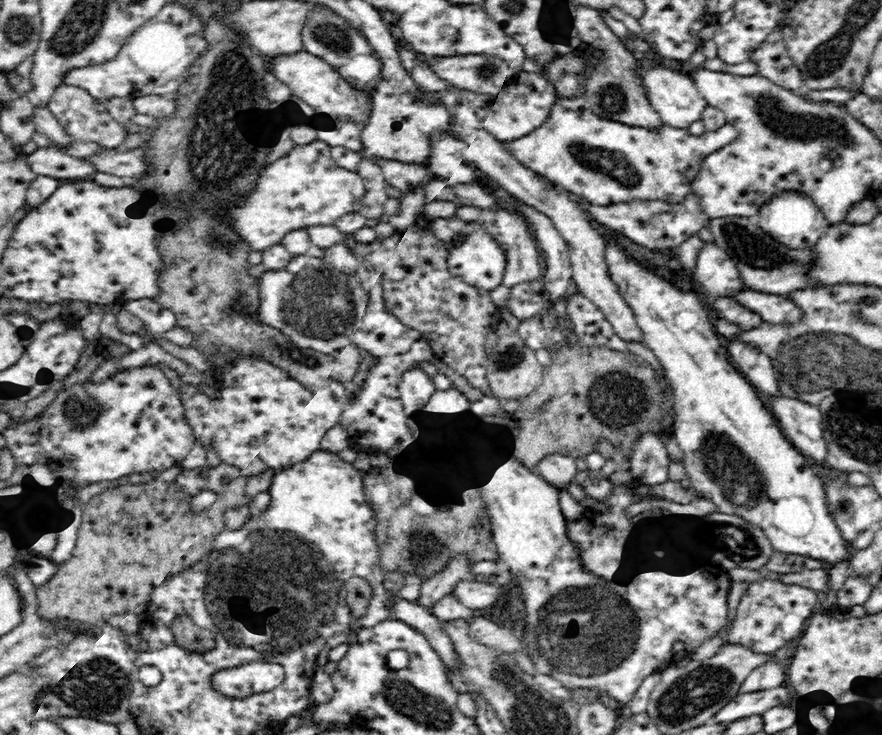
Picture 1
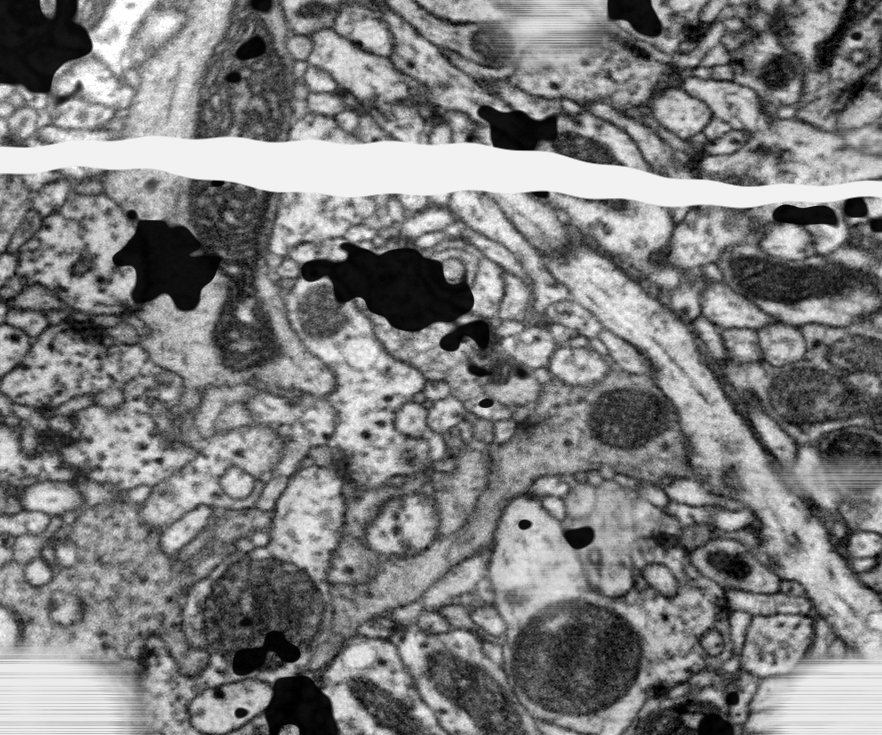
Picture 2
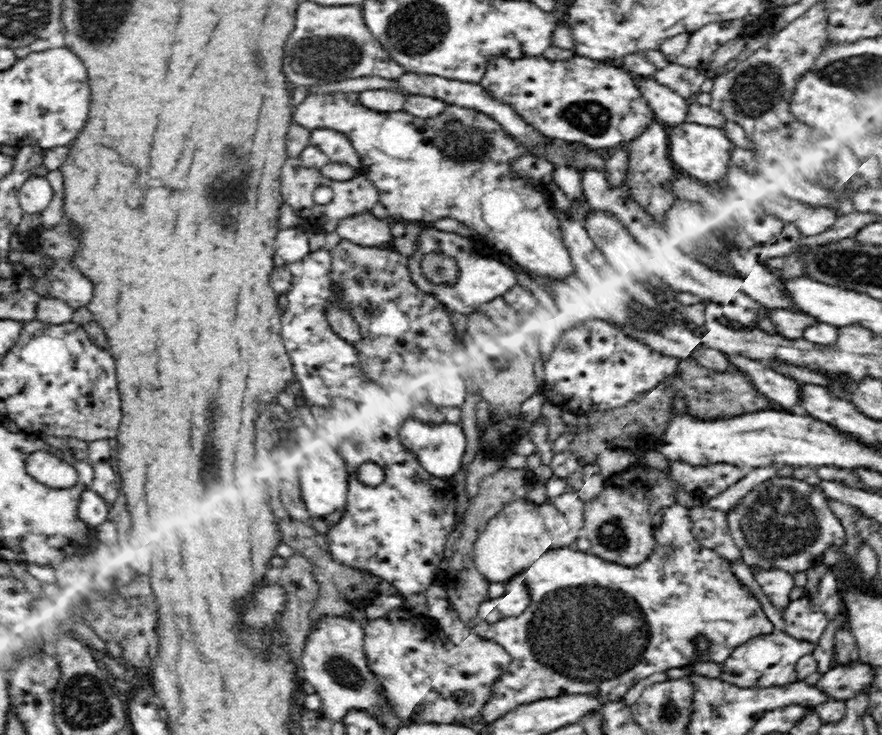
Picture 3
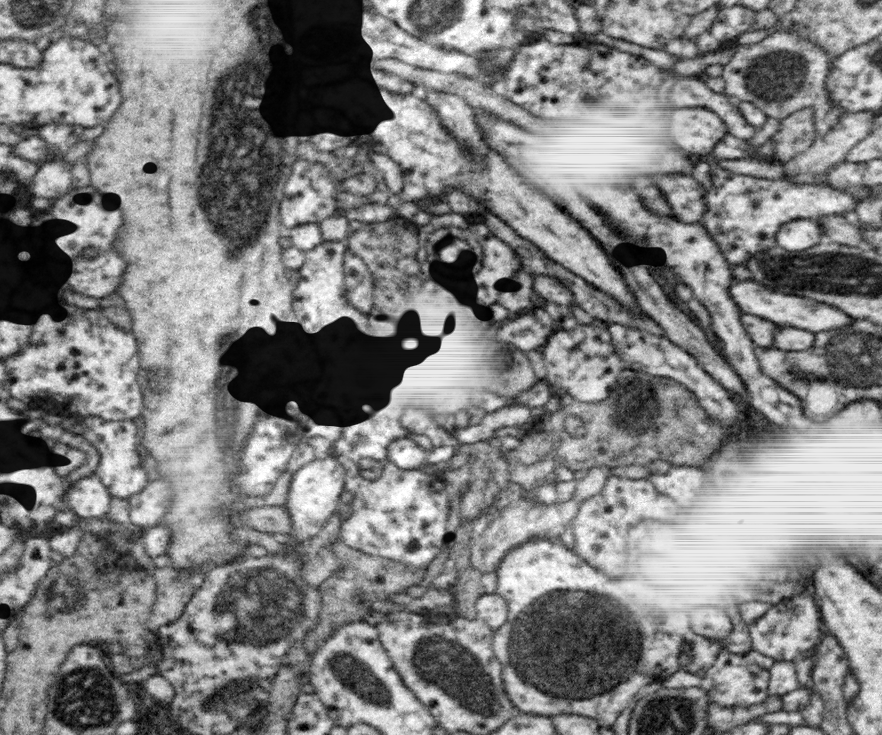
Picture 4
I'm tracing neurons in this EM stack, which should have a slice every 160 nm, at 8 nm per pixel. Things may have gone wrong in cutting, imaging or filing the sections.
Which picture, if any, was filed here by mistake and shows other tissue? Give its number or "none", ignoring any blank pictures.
none

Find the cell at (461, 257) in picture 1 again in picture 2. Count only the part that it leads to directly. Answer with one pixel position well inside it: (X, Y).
(483, 300)

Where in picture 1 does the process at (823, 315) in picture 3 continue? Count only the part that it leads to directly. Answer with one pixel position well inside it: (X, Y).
(716, 271)

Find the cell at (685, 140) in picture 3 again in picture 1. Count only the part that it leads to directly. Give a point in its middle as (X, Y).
(676, 97)

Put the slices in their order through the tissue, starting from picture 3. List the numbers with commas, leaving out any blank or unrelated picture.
3, 4, 2, 1

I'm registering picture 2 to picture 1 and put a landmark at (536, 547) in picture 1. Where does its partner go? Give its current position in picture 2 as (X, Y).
(529, 564)

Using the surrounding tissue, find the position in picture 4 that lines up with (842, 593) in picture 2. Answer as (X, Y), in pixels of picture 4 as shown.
(843, 576)

